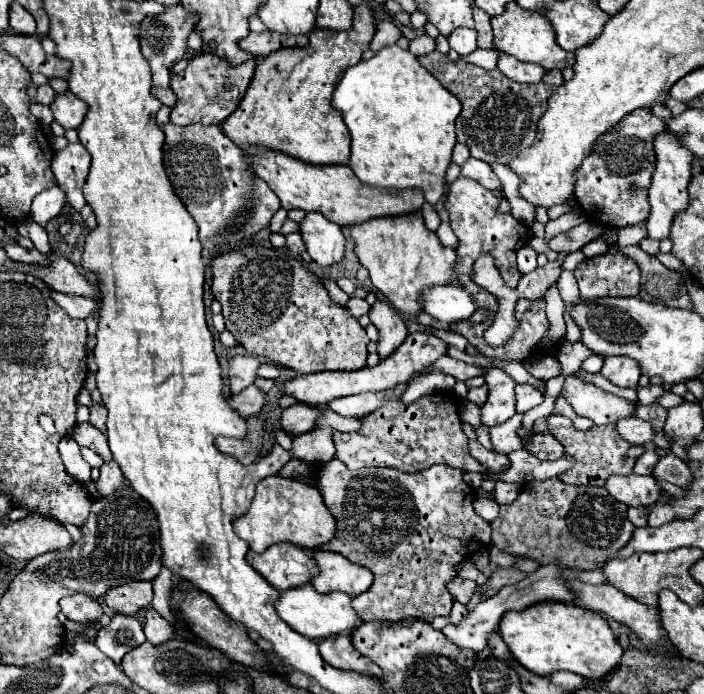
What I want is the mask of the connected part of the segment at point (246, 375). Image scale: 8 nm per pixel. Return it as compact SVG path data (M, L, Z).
M238 354L238 356L232 356L228 360L228 382L230 382L230 392L232 394L238 394L242 392L246 386L254 384L256 380L256 370L260 366L260 360L256 356L248 356L248 354Z

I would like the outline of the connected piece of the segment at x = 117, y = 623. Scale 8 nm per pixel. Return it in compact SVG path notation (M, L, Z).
M114 614L110 626L102 628L96 634L96 644L98 648L112 658L116 664L120 664L122 656L126 652L130 652L132 648L140 646L144 642L144 632L142 632L142 624L132 618L132 616L124 616L124 614Z

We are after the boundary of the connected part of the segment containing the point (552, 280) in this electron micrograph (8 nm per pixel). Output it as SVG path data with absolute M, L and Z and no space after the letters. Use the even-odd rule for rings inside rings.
M560 260L548 262L546 266L538 266L538 268L532 270L530 274L522 276L516 292L518 292L520 296L530 298L530 300L544 298L548 286L556 284L558 276L560 276Z

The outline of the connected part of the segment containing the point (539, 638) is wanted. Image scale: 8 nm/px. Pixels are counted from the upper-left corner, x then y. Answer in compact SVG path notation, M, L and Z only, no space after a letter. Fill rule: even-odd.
M538 602L522 612L506 612L502 616L498 632L524 668L538 676L548 676L558 670L574 672L582 678L604 678L610 674L624 654L608 622L588 608L574 602Z

